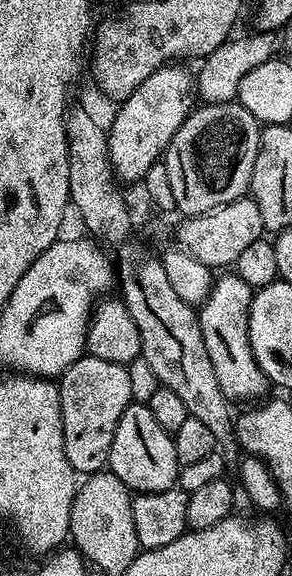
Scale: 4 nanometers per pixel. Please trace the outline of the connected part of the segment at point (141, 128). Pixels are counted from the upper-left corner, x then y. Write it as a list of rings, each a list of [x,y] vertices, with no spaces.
[[[169,64],[150,72],[130,96],[119,103],[120,111],[112,118],[112,127],[107,127],[108,158],[121,183],[139,183],[155,162],[161,161],[170,140],[178,128],[188,119],[198,98],[196,78],[184,64]]]

